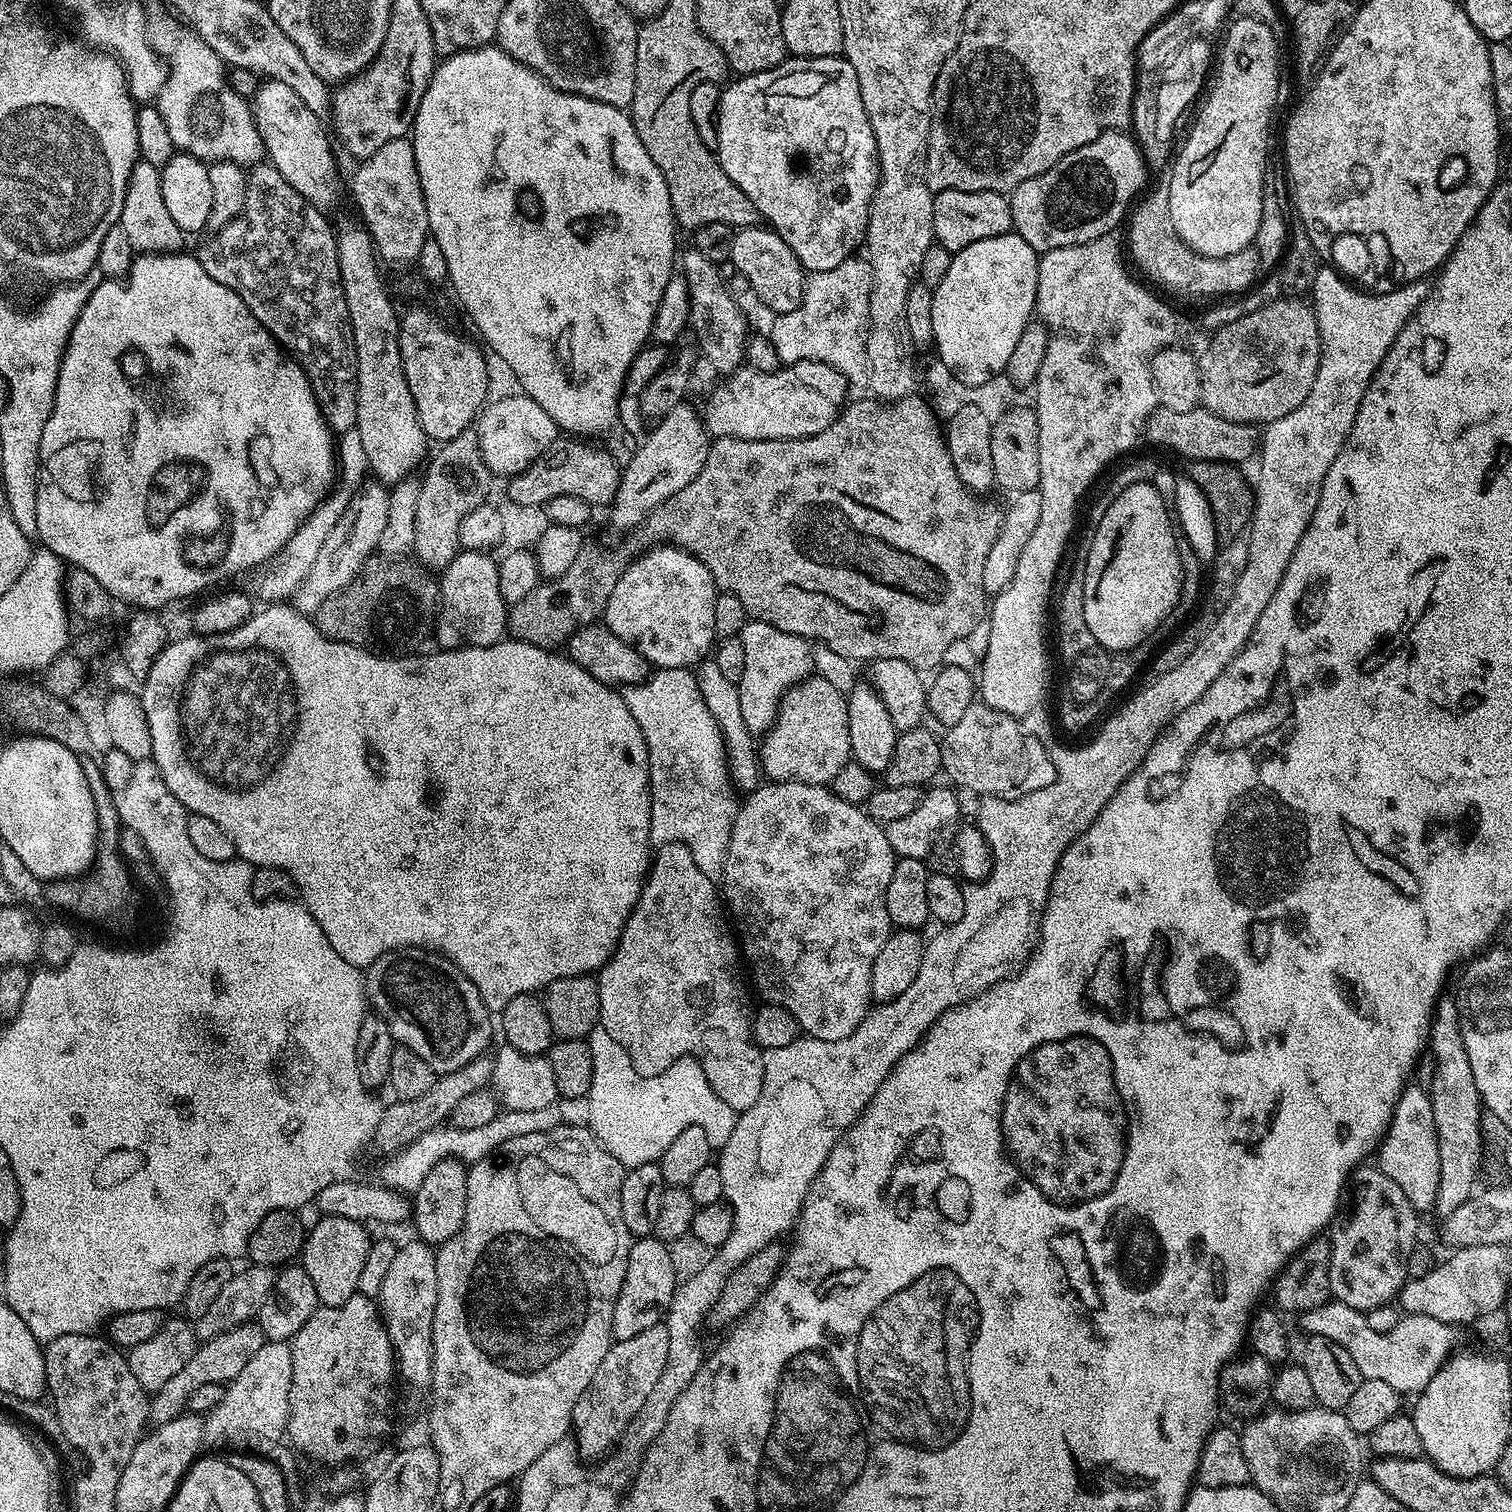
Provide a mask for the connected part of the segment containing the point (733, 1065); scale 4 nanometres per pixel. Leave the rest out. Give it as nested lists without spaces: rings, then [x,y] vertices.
[[[661,844],[655,849],[654,855],[651,857],[644,889],[640,892],[638,902],[632,907],[632,913],[629,914],[628,920],[620,932],[620,940],[616,944],[616,949],[612,951],[612,956],[598,973],[600,986],[599,1027],[604,1028],[606,1034],[610,1034],[610,1038],[614,1038],[614,1042],[618,1042],[628,1051],[632,1065],[641,1076],[657,1076],[684,1056],[692,1056],[700,1063],[701,1070],[706,1074],[706,1082],[710,1092],[713,1092],[726,1107],[733,1108],[733,1113],[736,1114],[750,1110],[750,1106],[754,1106],[754,1102],[758,1102],[758,1098],[762,1094],[765,1053],[752,1038],[752,1016],[750,1015],[750,1008],[748,1012],[748,996],[744,993],[744,980],[740,977],[741,960],[738,940],[722,911],[722,900],[718,895],[717,885],[706,874],[702,874],[702,870],[698,870],[698,862],[694,862],[694,854],[690,854],[690,850],[685,844]]]

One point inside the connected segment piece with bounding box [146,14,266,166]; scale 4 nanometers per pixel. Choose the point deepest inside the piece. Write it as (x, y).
(206, 117)

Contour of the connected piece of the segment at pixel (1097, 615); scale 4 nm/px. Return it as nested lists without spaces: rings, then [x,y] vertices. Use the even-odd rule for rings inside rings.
[[[1137,482],[1111,498],[1112,505],[1094,525],[1088,561],[1085,562],[1084,617],[1086,626],[1090,626],[1090,634],[1094,634],[1103,648],[1123,652],[1149,639],[1153,635],[1151,632],[1164,619],[1169,619],[1180,598],[1182,573],[1176,549],[1177,533],[1170,518],[1166,518],[1166,505],[1156,487],[1150,482]]]

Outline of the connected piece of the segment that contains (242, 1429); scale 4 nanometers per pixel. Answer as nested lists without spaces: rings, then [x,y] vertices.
[[[269,1340],[246,1362],[242,1374],[224,1390],[222,1402],[204,1416],[204,1444],[220,1444],[231,1436],[261,1436],[276,1442],[285,1435],[290,1410],[290,1386],[294,1374],[291,1343]]]

